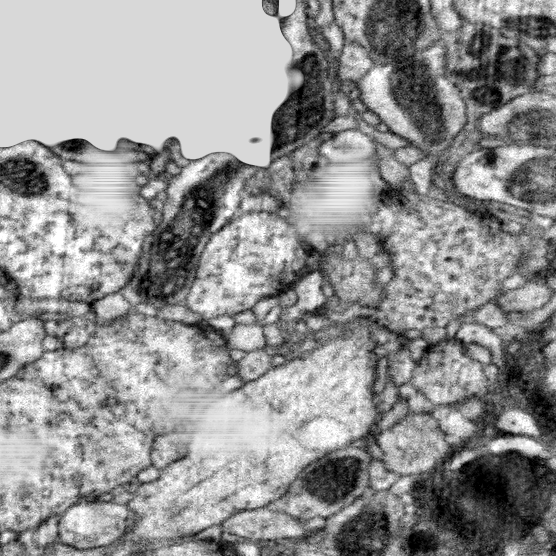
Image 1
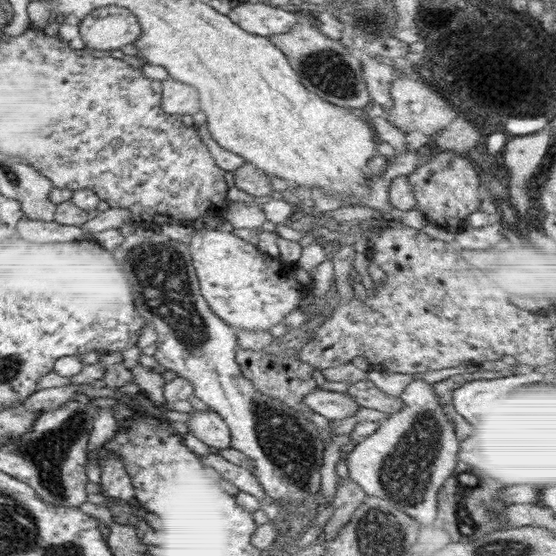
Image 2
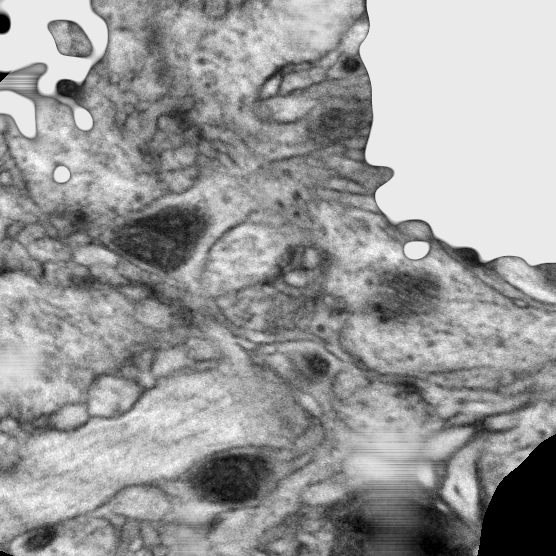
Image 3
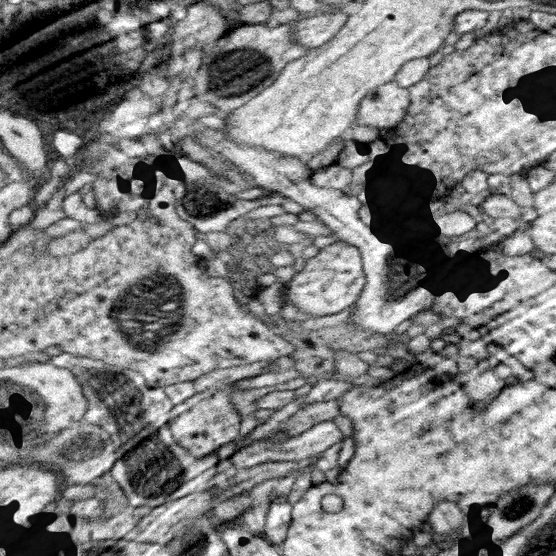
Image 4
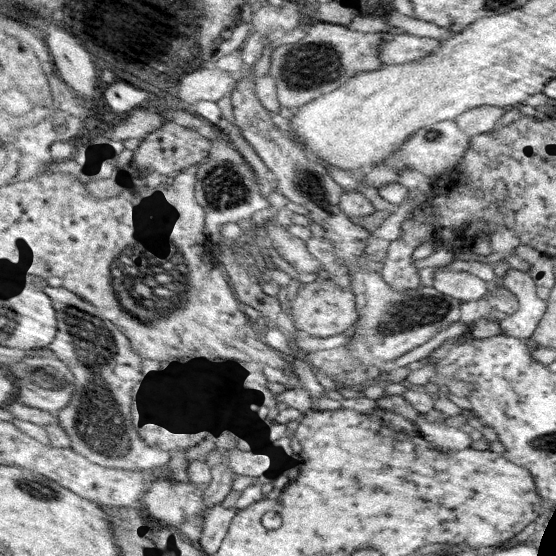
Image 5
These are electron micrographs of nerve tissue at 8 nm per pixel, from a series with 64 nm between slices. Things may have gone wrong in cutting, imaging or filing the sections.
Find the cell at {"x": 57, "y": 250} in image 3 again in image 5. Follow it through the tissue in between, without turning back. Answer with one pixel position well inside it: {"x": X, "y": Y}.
{"x": 524, "y": 324}

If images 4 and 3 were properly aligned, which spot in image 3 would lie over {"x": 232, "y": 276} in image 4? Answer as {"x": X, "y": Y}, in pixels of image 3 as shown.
{"x": 315, "y": 291}

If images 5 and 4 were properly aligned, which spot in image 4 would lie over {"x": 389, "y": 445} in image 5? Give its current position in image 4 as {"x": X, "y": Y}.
{"x": 435, "y": 398}

